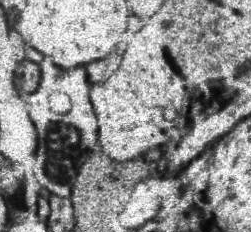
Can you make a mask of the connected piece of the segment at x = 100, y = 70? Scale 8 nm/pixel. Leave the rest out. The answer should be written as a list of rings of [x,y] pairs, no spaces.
[[[110,55],[102,61],[94,61],[94,63],[86,65],[86,75],[88,75],[90,85],[100,85],[102,81],[106,81],[118,69],[120,61],[122,61],[120,55]]]

